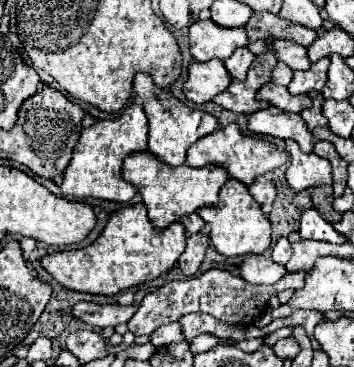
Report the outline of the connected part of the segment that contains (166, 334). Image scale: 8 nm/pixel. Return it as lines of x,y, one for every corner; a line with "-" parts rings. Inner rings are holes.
172,322
168,326
160,326
160,330
152,334
150,342
160,348
160,346
170,346
174,342
186,342
186,336
182,332
180,322

